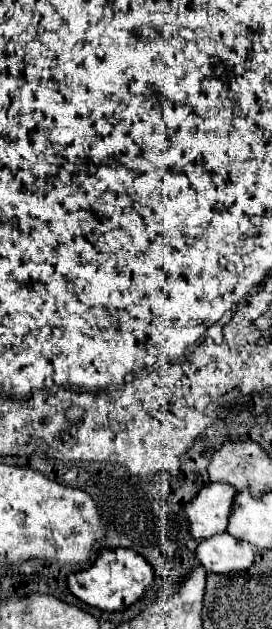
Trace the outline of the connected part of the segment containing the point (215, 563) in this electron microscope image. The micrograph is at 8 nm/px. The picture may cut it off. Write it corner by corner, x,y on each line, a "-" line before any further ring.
229,533
213,535
197,545
197,559
213,573
245,571
255,563
255,553
251,543
235,539

